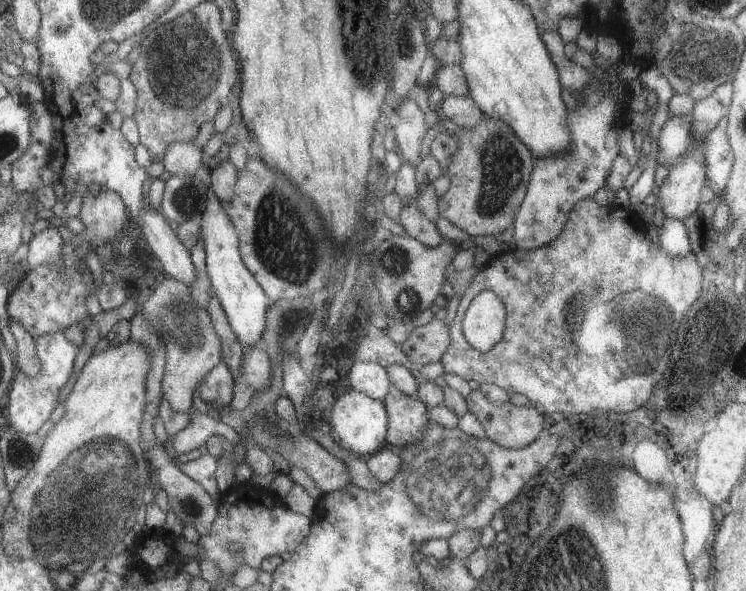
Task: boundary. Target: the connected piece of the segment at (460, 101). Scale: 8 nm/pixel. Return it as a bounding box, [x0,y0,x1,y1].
[439,94,481,128]

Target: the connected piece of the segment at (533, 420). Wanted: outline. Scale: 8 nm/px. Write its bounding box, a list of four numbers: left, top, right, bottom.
[465,392,545,448]

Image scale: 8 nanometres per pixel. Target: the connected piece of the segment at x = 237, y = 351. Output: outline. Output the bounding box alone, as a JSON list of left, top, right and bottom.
[205,296,243,378]

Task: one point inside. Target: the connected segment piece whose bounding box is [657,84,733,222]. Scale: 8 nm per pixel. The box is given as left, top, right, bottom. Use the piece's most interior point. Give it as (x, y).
(679, 194)

